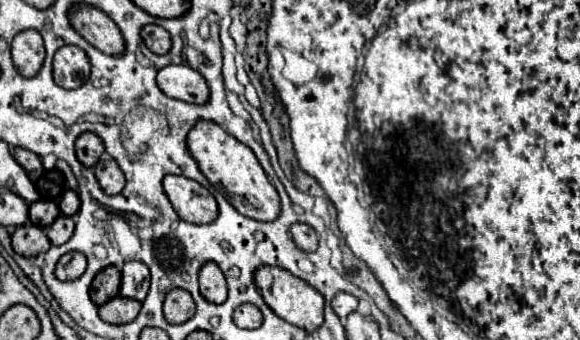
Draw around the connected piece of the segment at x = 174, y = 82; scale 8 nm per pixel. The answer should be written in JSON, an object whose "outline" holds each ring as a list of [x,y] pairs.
{"outline":[[[168,65],[158,71],[158,87],[174,99],[204,105],[210,99],[206,79],[188,65]]]}

